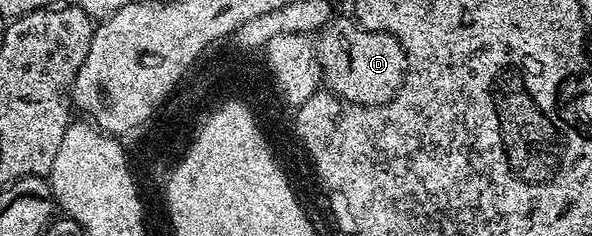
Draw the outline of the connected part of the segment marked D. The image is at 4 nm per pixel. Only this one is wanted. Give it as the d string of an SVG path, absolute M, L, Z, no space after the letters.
M352 17L330 18L319 32L315 51L324 89L336 94L342 102L382 106L390 102L405 83L405 50L401 42L390 34L364 30Z

